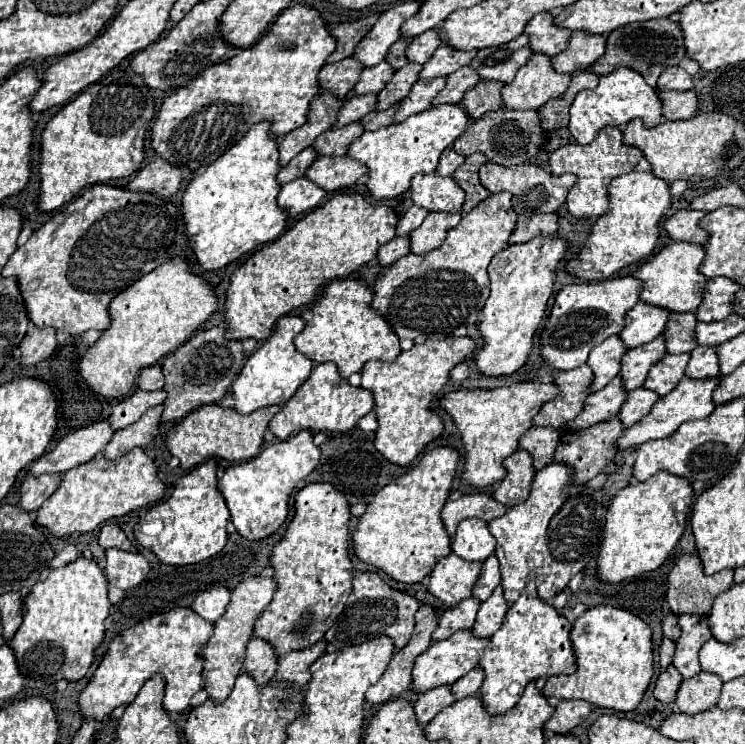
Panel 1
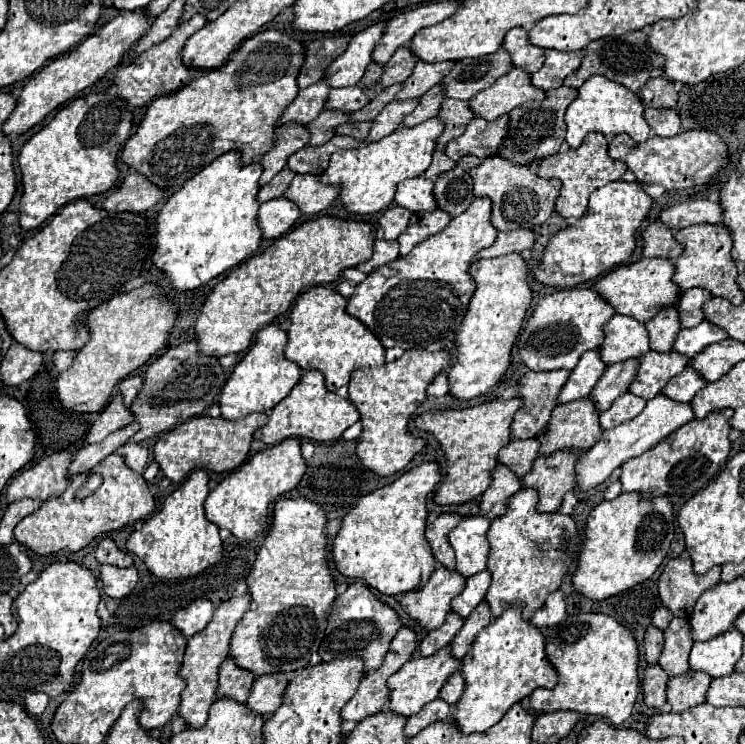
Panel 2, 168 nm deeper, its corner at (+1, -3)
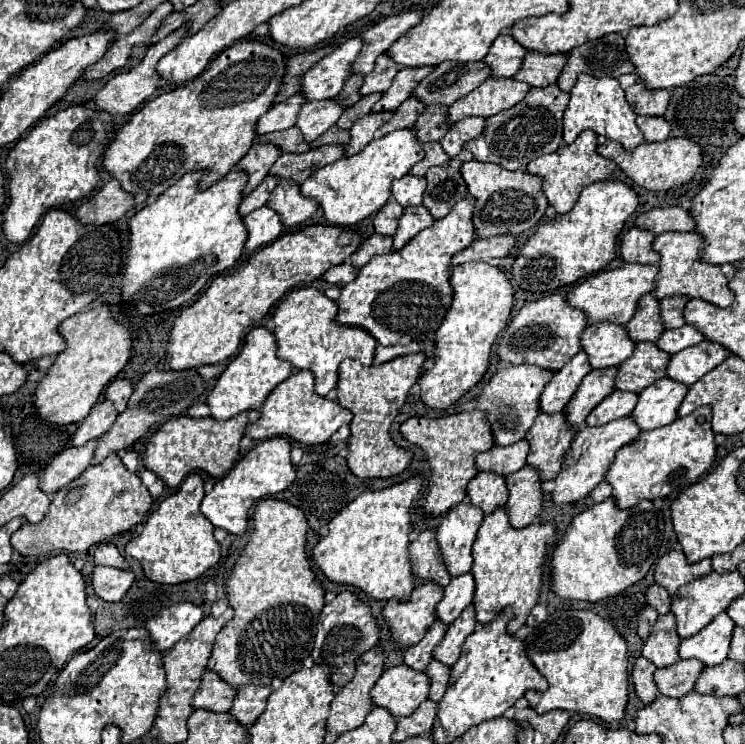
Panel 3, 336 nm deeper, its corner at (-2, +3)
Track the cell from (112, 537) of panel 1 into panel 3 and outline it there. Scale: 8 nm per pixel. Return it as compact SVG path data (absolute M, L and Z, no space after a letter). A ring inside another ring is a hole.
M113 542L99 544L95 548L93 562L103 564L103 566L111 566L111 568L119 568L119 570L129 570L129 562L119 554L119 550L117 550L117 546Z

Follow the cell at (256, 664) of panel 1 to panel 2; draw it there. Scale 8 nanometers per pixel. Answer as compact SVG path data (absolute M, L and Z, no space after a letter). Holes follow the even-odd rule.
M228 658L220 666L220 686L218 686L218 696L228 696L238 702L246 702L250 694L250 686L254 682L254 674L248 670L242 670L232 658Z

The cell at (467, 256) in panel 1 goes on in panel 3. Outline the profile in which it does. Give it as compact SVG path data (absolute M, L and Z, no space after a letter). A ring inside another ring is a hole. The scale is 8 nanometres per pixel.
M463 198L445 218L421 230L401 250L373 256L373 260L359 268L357 278L341 288L335 316L337 324L363 328L381 346L431 340L453 300L453 288L449 284L451 256L475 240L471 216L473 198Z

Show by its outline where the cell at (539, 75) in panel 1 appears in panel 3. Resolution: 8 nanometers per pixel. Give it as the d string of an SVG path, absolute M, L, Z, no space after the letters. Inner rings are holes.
M487 78L479 88L475 88L471 94L459 98L455 104L449 106L447 122L453 124L457 120L463 120L467 116L493 116L505 108L515 106L525 94L529 86L523 82L517 82L513 78Z

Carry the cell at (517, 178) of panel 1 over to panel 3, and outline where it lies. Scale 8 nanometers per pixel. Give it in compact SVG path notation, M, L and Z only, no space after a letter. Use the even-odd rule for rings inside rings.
M471 160L461 164L461 176L467 184L467 192L471 194L471 198L475 198L473 226L479 240L499 234L523 234L539 224L545 208L549 206L541 190L541 180L523 170L509 172L497 164L483 164Z

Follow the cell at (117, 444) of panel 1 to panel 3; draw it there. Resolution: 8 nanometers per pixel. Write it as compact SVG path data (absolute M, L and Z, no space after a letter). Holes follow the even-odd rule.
M91 440L81 448L65 448L63 452L59 452L43 468L43 474L39 476L39 488L45 494L55 494L59 488L67 486L71 480L81 476L85 468L91 464L95 446L97 446L97 440Z

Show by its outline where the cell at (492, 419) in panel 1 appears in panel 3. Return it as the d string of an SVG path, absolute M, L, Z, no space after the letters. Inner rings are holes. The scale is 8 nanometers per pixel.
M477 410L463 412L463 414L451 414L451 416L443 416L443 418L435 418L435 420L409 418L407 422L401 424L399 432L413 446L419 446L423 450L425 460L429 462L431 478L427 482L427 490L423 496L423 500L425 500L423 510L425 510L425 514L435 514L435 516L441 516L449 508L463 502L465 486L477 474L475 456L479 452L493 448L491 428L489 428L485 416L481 416L481 412L477 412Z

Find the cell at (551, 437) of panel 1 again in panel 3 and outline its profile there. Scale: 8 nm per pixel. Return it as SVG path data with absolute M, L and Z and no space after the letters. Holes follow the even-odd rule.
M521 440L511 446L493 446L487 452L481 452L475 460L475 468L479 472L493 472L499 476L509 476L517 472L521 466L525 466L525 456L529 454L529 442Z

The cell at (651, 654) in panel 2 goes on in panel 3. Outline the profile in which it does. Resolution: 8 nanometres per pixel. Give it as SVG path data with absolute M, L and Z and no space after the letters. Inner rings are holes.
M645 606L645 608L639 612L639 616L637 616L637 634L639 634L641 640L645 640L645 638L649 636L649 630L651 630L651 626L655 624L655 620L657 620L657 610L655 610L655 608Z

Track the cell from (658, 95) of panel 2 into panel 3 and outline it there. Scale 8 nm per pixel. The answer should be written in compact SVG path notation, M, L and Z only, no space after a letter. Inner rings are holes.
M635 82L625 90L625 98L631 104L633 112L639 116L663 116L665 106L669 104L667 90L647 90L641 82Z

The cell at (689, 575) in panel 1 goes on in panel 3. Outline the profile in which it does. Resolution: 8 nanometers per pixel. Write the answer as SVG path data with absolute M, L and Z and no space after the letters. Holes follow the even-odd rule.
M667 552L665 556L659 558L659 562L655 564L655 582L659 586L663 586L669 594L675 594L681 586L689 584L695 578L707 576L711 572L711 560L705 558L697 564L689 564L685 560L683 552Z

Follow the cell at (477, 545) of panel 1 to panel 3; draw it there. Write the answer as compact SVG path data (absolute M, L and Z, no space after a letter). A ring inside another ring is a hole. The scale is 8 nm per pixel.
M457 504L449 510L441 524L437 526L437 546L441 552L441 562L447 566L451 576L467 574L473 566L471 546L475 542L475 534L483 522L481 508L473 504Z

